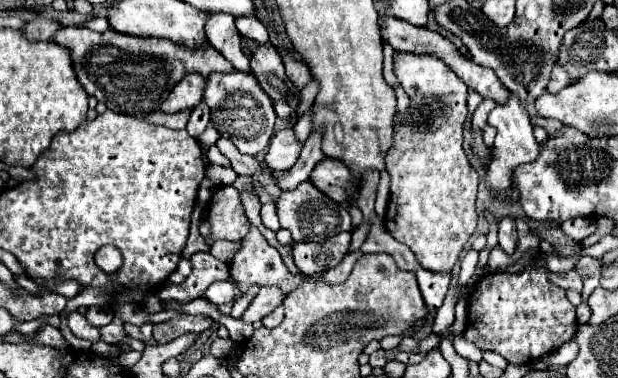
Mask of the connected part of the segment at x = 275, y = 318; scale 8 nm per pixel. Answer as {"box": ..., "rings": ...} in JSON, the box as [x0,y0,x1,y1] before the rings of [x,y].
{"box":[263,307,283,329],"rings":[[[277,307],[273,313],[269,313],[265,319],[263,319],[263,325],[265,327],[269,327],[269,329],[273,329],[273,327],[279,327],[281,323],[283,323],[283,307]]]}

